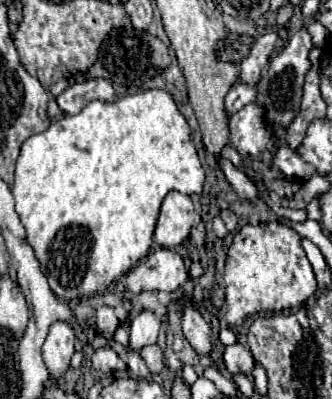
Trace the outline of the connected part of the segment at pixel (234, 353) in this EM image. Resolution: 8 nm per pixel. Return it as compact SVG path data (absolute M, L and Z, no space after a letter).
M234 343L234 345L226 347L226 351L224 351L224 363L226 363L226 369L232 375L234 373L246 373L250 377L252 369L254 369L254 357L252 357L250 349L240 345L240 343Z

